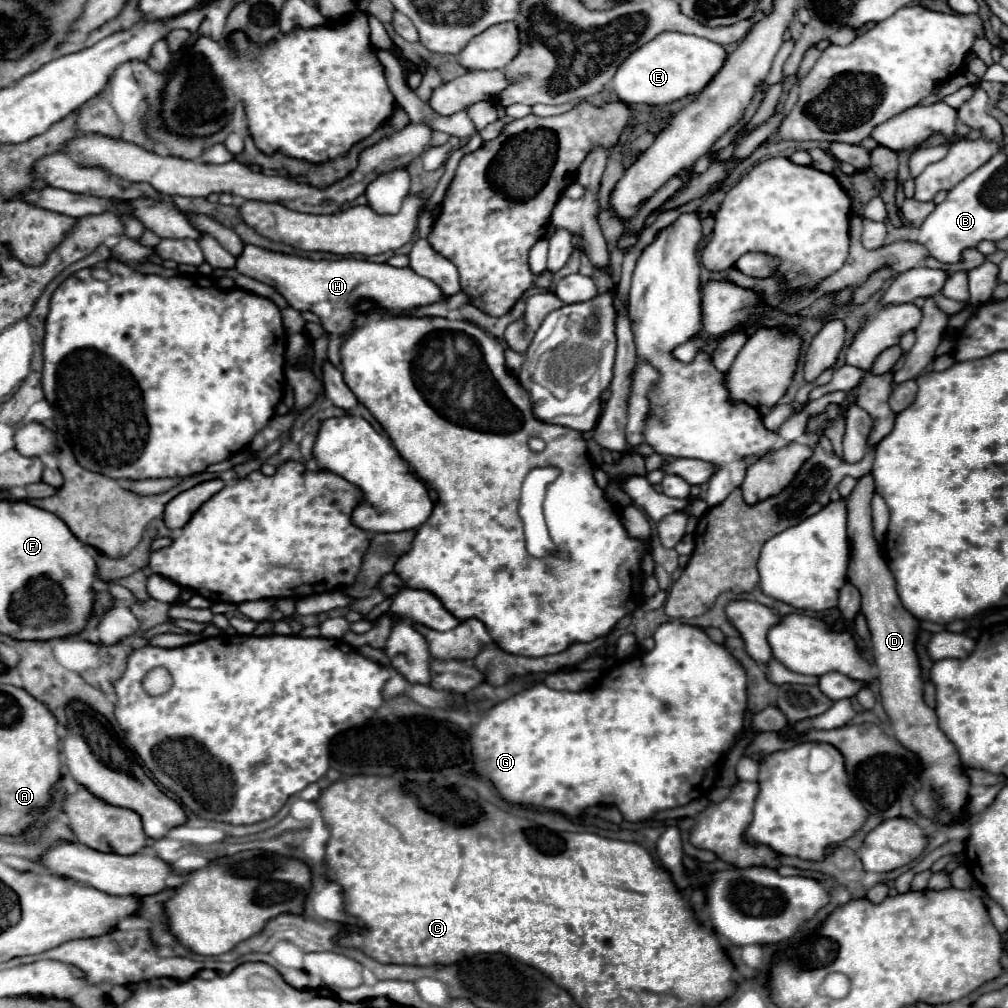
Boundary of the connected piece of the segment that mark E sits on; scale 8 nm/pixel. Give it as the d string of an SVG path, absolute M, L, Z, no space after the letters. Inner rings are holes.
M661 33L653 41L633 51L613 77L613 89L623 103L645 103L645 105L667 105L687 95L699 93L713 75L725 63L725 49L697 35L685 33Z

